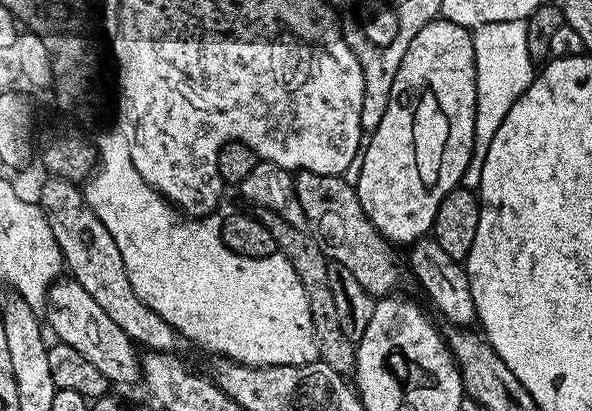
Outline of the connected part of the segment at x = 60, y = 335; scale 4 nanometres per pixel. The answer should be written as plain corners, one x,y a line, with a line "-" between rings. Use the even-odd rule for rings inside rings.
61,277
56,280
48,289
48,298
42,304
43,314
46,316
46,323
52,326
55,338
59,342
70,345
70,349
78,349
86,361
91,361
102,377
108,379
109,384
132,383
141,378
140,360
141,356
136,355
137,344
133,343
114,321
110,321
110,316
95,303
94,297
82,289
76,280
71,277

